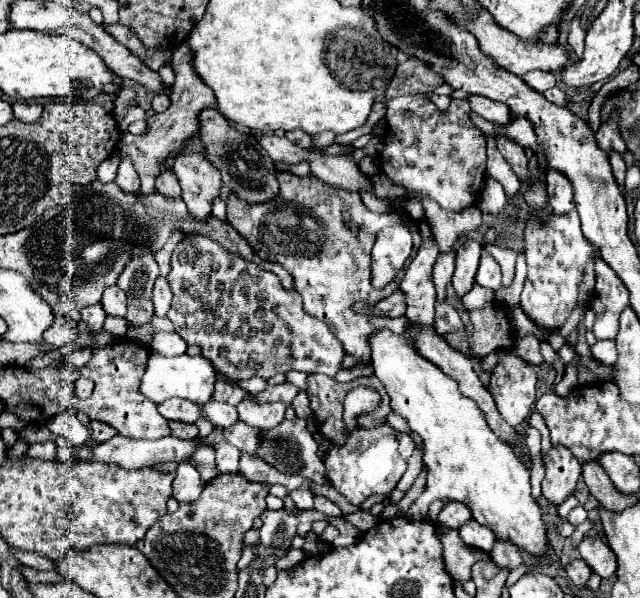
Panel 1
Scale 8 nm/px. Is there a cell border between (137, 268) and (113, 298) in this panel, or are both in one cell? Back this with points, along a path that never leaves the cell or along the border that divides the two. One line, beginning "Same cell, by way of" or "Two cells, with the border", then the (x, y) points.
Two cells, with the border (117, 284), (120, 286), (121, 290), (125, 291), (125, 294), (128, 296), (127, 315), (125, 317)

